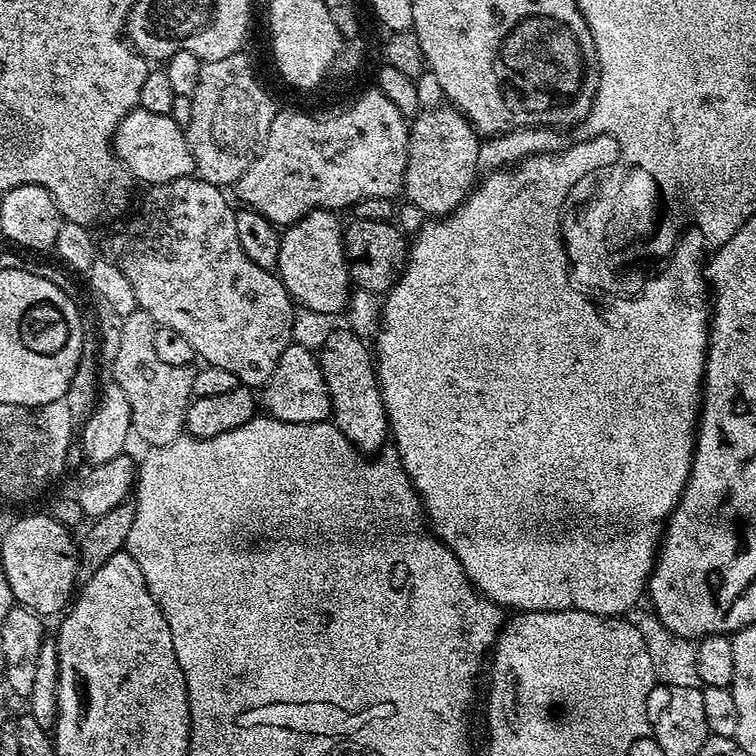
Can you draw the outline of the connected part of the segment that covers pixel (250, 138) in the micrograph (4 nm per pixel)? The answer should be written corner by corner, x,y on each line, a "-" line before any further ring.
239,51
230,54
230,58
203,61
198,86
191,94
194,110
186,135
194,158
195,175
221,190
227,189
227,184
235,186
242,174
250,170
278,111
271,94
256,77
251,58
244,55

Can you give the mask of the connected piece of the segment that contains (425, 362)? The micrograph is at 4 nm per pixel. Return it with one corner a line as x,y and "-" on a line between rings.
592,140
592,144
580,144
580,148
572,148
565,156
540,156
540,160
528,160
528,164
520,164
516,172
500,172
495,176
489,171
473,187
472,191
460,201
457,208
452,209
447,216
432,218
429,224
424,224
416,232
416,237
411,237
408,249
408,258
395,284
388,289
382,300
382,311
378,331
374,341
374,363
376,365
376,378
380,383
380,394
384,409
388,412
388,427
390,440
394,445
394,451
399,456
406,474
410,478
416,495
419,496
427,519
430,521
431,531
436,539
440,540
458,558
460,565
468,576
468,581
481,592
487,600
492,600
505,610
516,612
559,612
560,610
580,610
598,616
623,617
636,603
640,596
645,595
648,587
648,579
652,576
652,567
656,564
656,557
662,539
662,533
666,527
666,521
672,515
672,509
680,501
680,495
688,476
692,472
692,456
696,453
696,430
698,417
702,407
702,385
704,383
704,357
708,355
708,329
710,327
710,285
706,275
706,261
700,256
700,236
688,236
688,240
676,252
676,260
668,267
668,272
660,280
648,284
648,292
640,296
640,300
626,302
624,300
607,300
601,304
588,304
588,300
576,296
572,288
568,288
568,280
564,280
564,256
560,256
560,240
556,240
556,208
560,205
560,199
564,192
574,183
579,176
584,176
594,166
613,156
616,152
616,144
612,140

